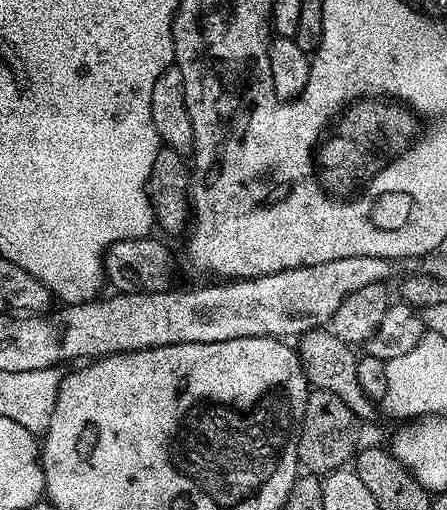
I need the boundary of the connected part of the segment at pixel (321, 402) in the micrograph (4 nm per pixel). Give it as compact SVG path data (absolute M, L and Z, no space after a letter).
M321 388L309 391L298 442L301 465L312 474L327 474L345 467L355 457L361 443L360 427L361 421L350 410L350 406L338 398L338 394L330 394Z

